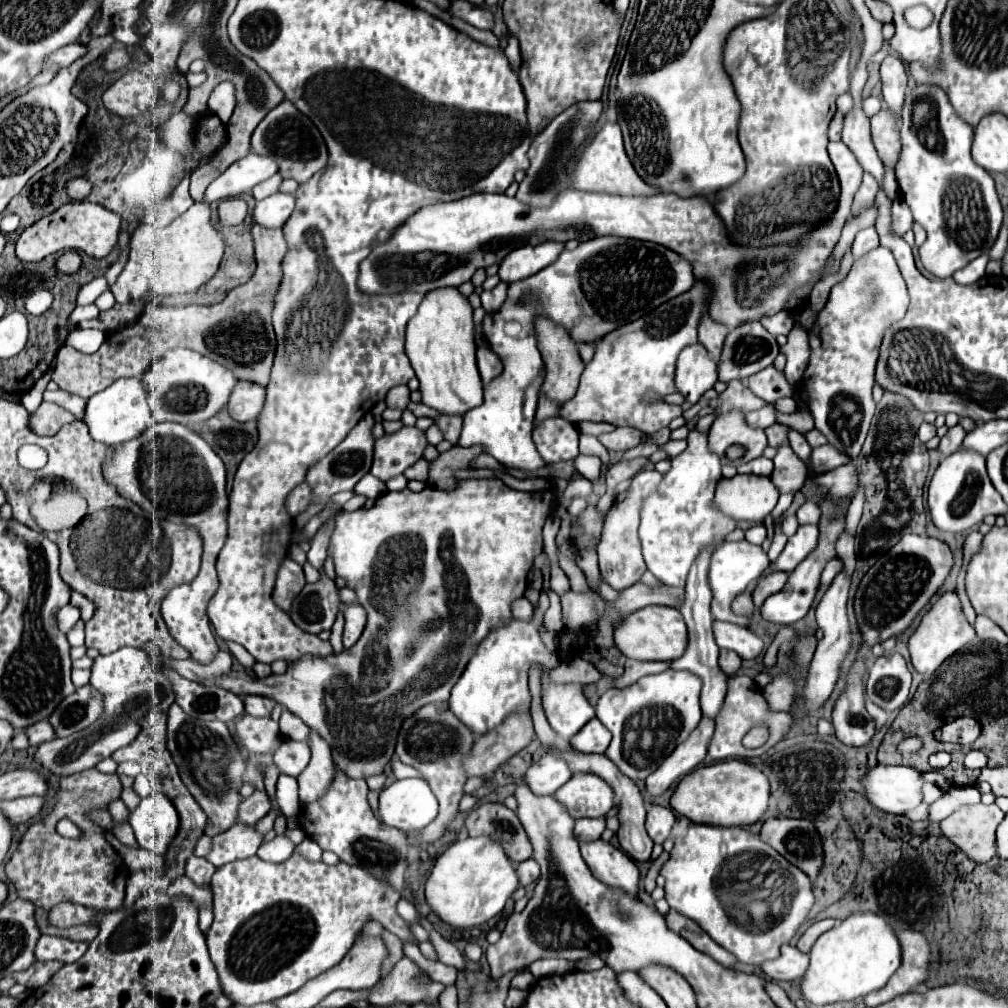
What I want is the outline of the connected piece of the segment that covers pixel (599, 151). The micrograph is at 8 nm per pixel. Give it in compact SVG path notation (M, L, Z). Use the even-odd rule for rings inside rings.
M605 123L603 129L595 135L593 143L585 145L579 151L571 181L573 181L573 187L579 191L607 191L611 195L615 195L615 193L617 195L655 195L661 191L659 187L643 183L643 179L633 169L629 157L625 155L623 137L621 137L621 129L617 123L613 123L613 125Z

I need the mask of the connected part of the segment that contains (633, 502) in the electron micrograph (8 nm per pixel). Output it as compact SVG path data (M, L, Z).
M643 469L641 473L637 473L633 477L631 487L615 499L613 507L607 513L603 537L601 537L601 543L599 543L599 549L597 549L599 569L601 569L605 583L613 585L619 591L623 591L623 589L635 585L637 581L641 581L641 577L645 573L645 561L643 561L643 555L641 555L641 543L639 543L639 535L637 535L639 511L641 511L643 499L651 491L655 491L655 487L659 485L659 479L661 479L661 475L655 469Z

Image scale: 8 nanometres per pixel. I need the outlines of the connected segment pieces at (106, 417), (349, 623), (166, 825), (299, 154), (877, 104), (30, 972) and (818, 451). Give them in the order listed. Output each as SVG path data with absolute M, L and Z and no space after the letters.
M119 379L119 381L111 383L107 389L95 393L91 399L87 399L83 421L87 421L89 435L91 435L95 441L105 443L105 445L117 445L117 443L123 443L123 441L135 439L137 435L141 435L147 427L151 427L151 425L155 425L155 423L163 423L163 431L165 431L165 423L174 423L168 421L155 421L155 419L151 417L151 409L149 409L149 403L147 403L147 391L145 391L143 383L141 383L141 379Z
M359 603L341 605L341 611L345 613L345 629L343 629L343 645L349 649L355 645L355 641L361 637L365 623L367 623L367 611Z
M151 793L147 799L129 811L129 825L143 849L165 855L179 827L179 815L173 803L163 793Z
M291 101L279 103L275 109L271 109L271 113L265 115L251 137L251 151L257 155L271 155L275 163L279 163L281 177L295 179L297 183L309 181L327 165L327 147L321 133L311 123L311 119L303 115Z
M869 95L869 97L863 99L863 111L865 111L867 117L873 117L875 113L879 113L881 107L883 107L883 103L881 103L881 99L875 97L875 95Z
M45 961L45 963L33 963L33 967L21 971L21 973L15 973L15 981L17 983L23 983L29 991L33 989L39 989L43 987L51 975L55 975L55 971L59 971L65 963L63 961Z
M831 443L815 447L811 453L811 465L815 467L815 471L819 473L827 473L839 465L849 463L851 459L847 459L847 455L843 455L841 451L835 451L835 447L831 447Z

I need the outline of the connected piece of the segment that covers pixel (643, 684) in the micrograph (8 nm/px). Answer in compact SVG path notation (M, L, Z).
M663 671L659 675L647 675L633 683L631 687L623 689L609 689L601 695L597 703L597 719L611 731L613 739L607 747L605 755L631 779L643 781L647 775L651 775L665 759L671 755L671 751L683 743L689 733L697 727L701 719L701 707L699 707L699 691L701 691L701 679L691 675L689 671Z

